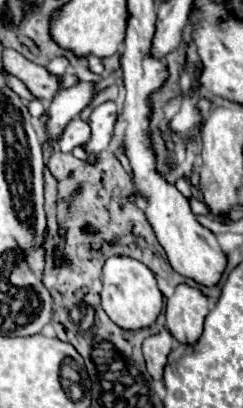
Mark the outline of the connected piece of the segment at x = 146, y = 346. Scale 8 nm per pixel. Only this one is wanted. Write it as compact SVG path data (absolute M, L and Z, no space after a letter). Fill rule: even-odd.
M169 330L157 332L147 340L143 340L143 356L147 362L147 370L155 380L163 378L163 368L169 352L173 350L173 344L175 344L175 338L171 336Z

